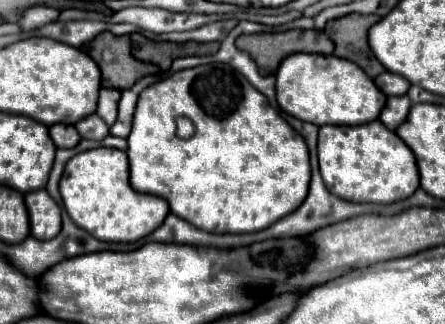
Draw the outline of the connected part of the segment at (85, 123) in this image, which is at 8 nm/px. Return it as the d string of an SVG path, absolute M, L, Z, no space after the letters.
M91 115L89 119L81 119L75 129L79 131L81 139L93 139L93 141L103 141L109 135L109 127L99 119L99 115Z

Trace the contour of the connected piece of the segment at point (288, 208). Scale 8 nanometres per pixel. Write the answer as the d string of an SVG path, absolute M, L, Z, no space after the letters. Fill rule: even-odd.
M203 65L203 67L193 67L193 69L183 69L179 73L169 75L163 81L153 83L151 87L147 87L139 101L137 101L137 109L135 109L135 117L133 117L133 131L127 137L129 149L129 169L131 169L131 187L135 191L143 191L143 193L151 193L157 197L163 197L169 203L169 209L173 215L185 219L187 223L191 223L193 227L207 231L207 233L255 233L261 229L267 229L269 225L273 225L275 221L283 219L283 215L293 213L307 197L309 191L309 177L311 177L311 167L309 167L309 151L307 145L303 141L303 137L291 129L291 125L279 115L277 109L273 109L267 103L267 97L261 95L259 91L255 91L255 87L251 87L247 83L247 79L243 79L243 75L235 73L233 69L229 69L227 65ZM185 115L189 119L193 119L195 123L195 135L191 139L179 139L175 135L175 117Z

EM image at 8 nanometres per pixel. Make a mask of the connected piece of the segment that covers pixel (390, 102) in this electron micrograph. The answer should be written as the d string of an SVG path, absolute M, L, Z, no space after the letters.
M407 95L399 97L399 99L387 99L385 109L379 115L379 121L389 129L395 131L399 127L399 123L403 123L403 119L407 117L407 111L411 109L411 101Z

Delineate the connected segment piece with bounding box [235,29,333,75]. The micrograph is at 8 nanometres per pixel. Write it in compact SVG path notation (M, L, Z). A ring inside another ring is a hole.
M317 29L259 33L251 35L251 39L243 39L243 43L239 43L237 39L235 45L237 49L247 51L251 55L261 75L275 75L279 63L293 53L321 53L321 55L333 53L331 39Z

